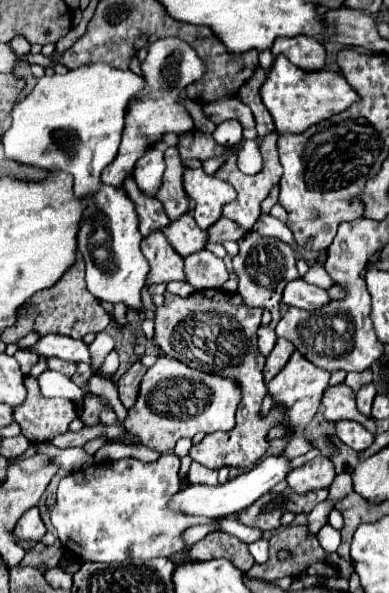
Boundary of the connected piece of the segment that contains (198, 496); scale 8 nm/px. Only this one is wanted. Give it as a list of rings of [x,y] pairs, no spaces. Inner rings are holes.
[[[271,455],[265,457],[263,461],[259,461],[251,471],[239,475],[233,481],[227,481],[225,485],[189,485],[187,489],[181,489],[177,495],[173,495],[169,507],[173,511],[183,511],[187,515],[205,515],[205,517],[227,517],[227,515],[235,515],[237,511],[243,511],[245,507],[249,507],[251,503],[255,503],[261,495],[269,493],[279,481],[283,481],[289,473],[289,459],[281,457],[281,455]]]

